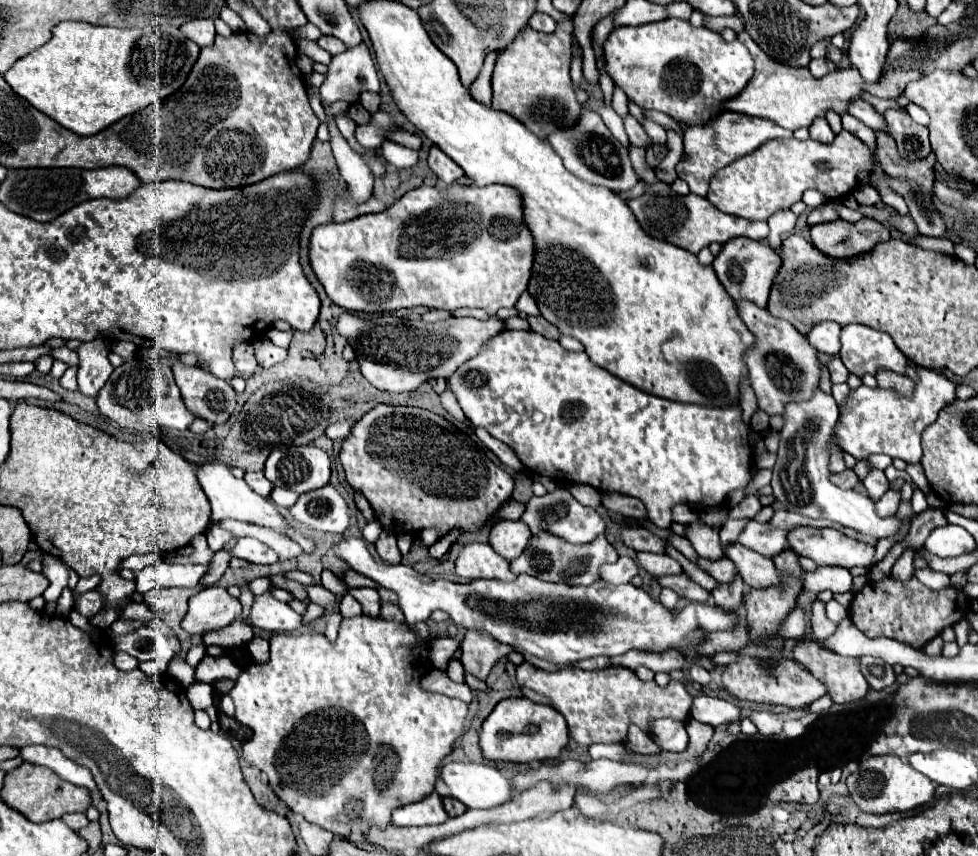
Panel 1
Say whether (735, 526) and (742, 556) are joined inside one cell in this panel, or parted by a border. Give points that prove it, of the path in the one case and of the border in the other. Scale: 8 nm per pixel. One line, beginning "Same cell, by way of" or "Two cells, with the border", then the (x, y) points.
Two cells, with the border (721, 544), (730, 544), (738, 540)

